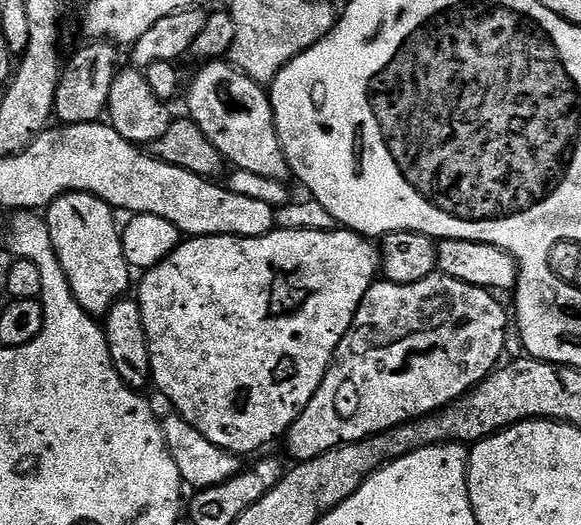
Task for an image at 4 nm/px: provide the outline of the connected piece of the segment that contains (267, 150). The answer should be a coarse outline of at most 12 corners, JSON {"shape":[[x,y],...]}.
{"shape":[[225,59],[191,78],[189,119],[227,165],[289,181],[269,91]]}

